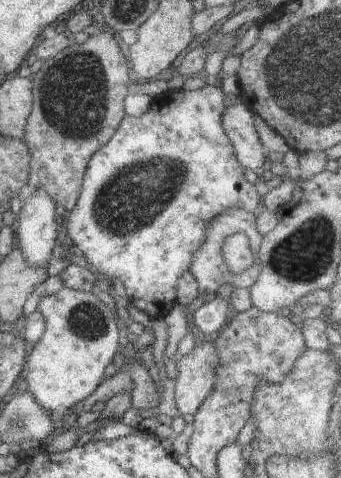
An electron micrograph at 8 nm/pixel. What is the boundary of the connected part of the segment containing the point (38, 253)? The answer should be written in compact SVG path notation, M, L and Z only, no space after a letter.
M35 192L16 214L16 248L32 268L47 268L58 244L56 205L48 195Z

